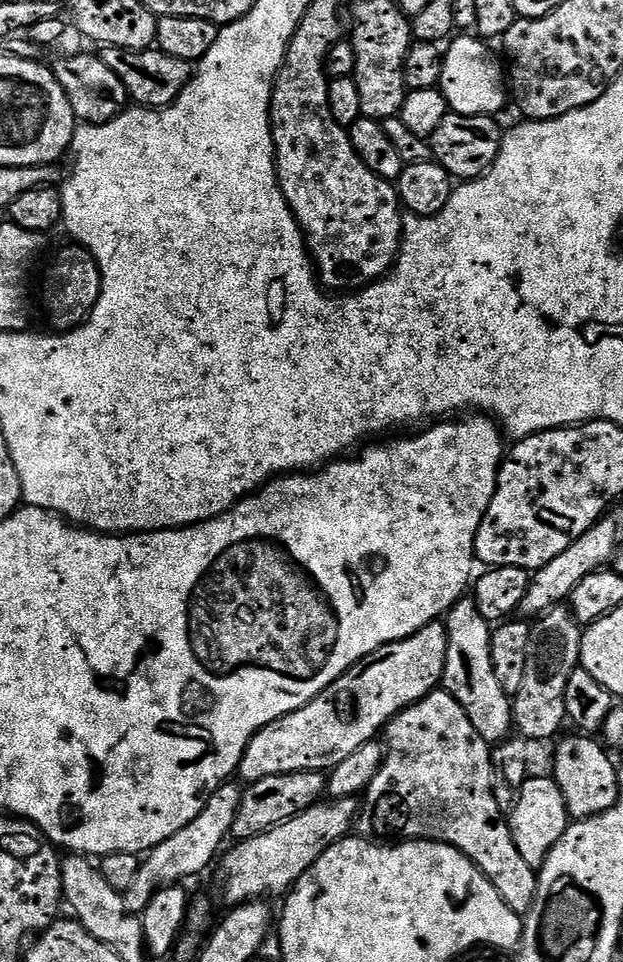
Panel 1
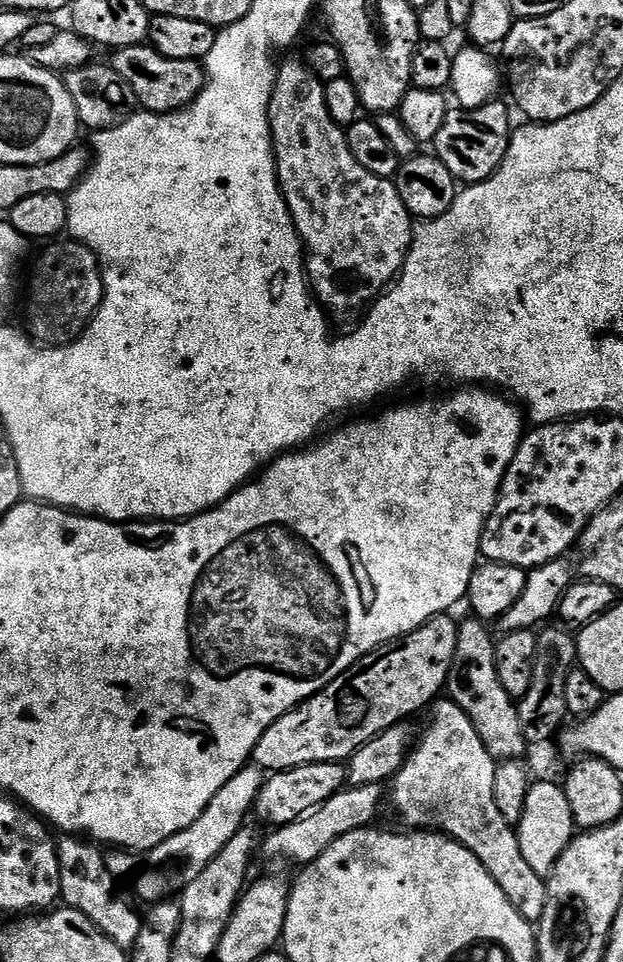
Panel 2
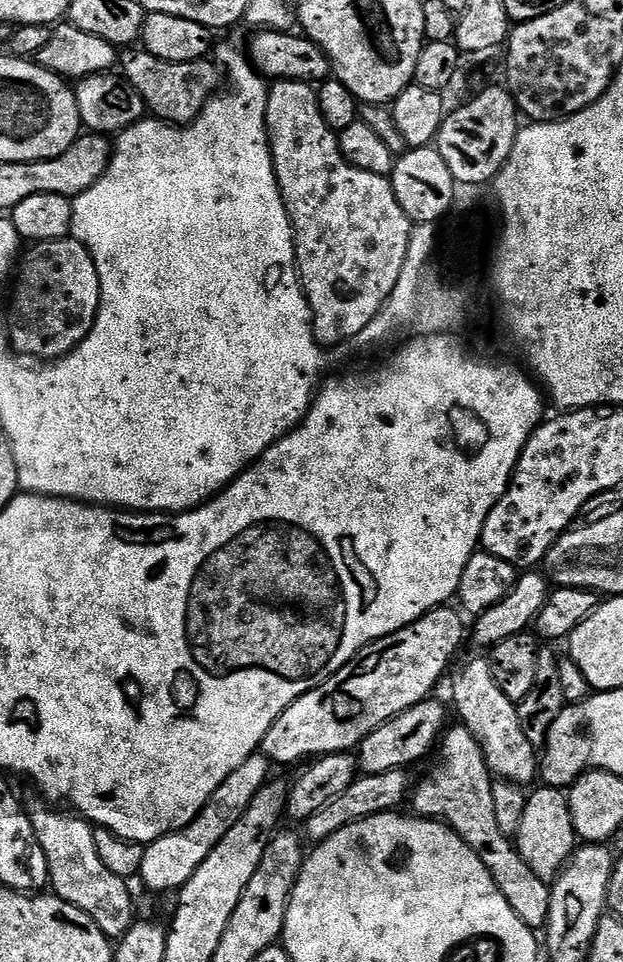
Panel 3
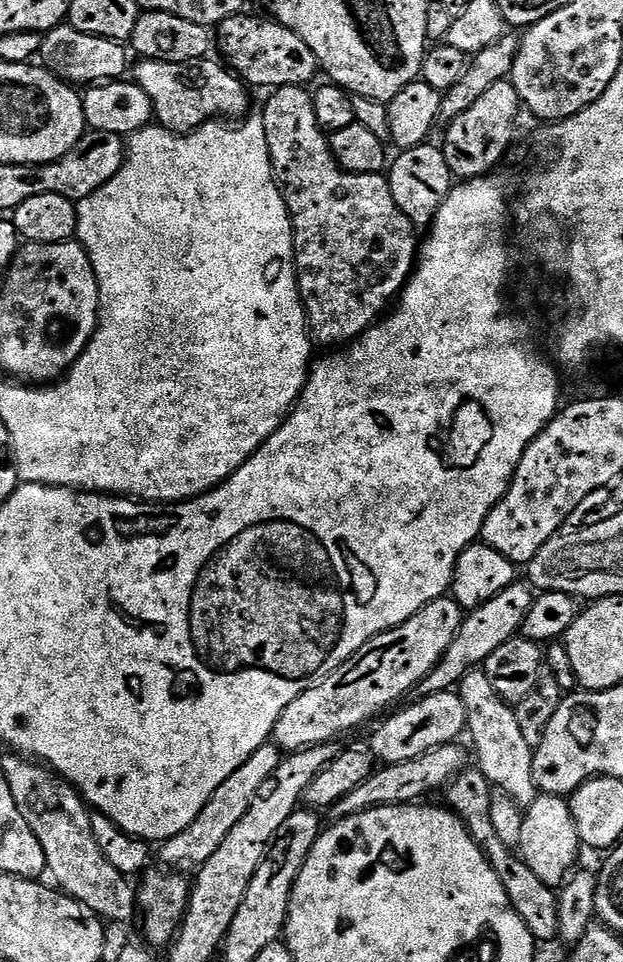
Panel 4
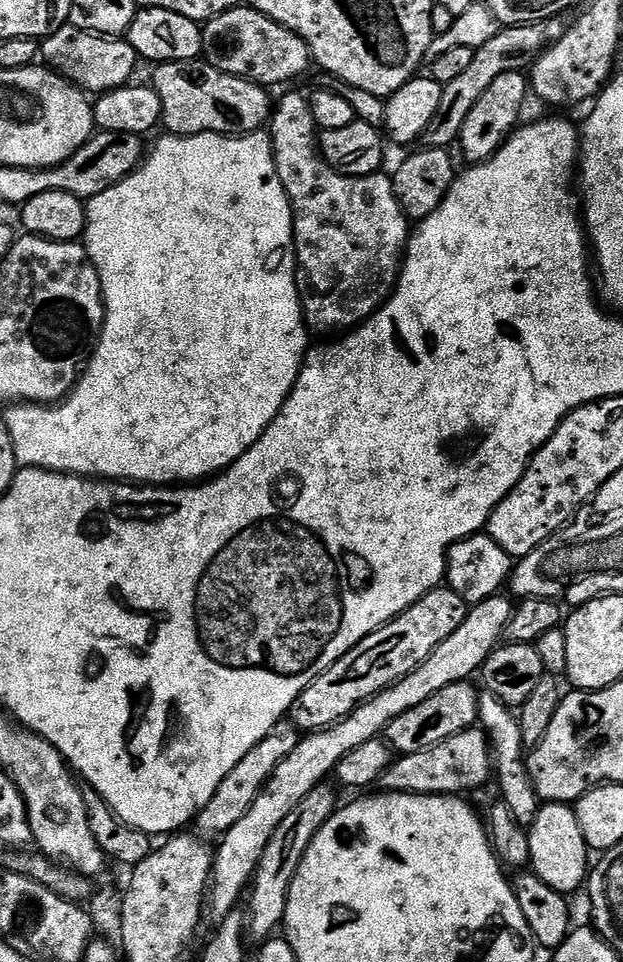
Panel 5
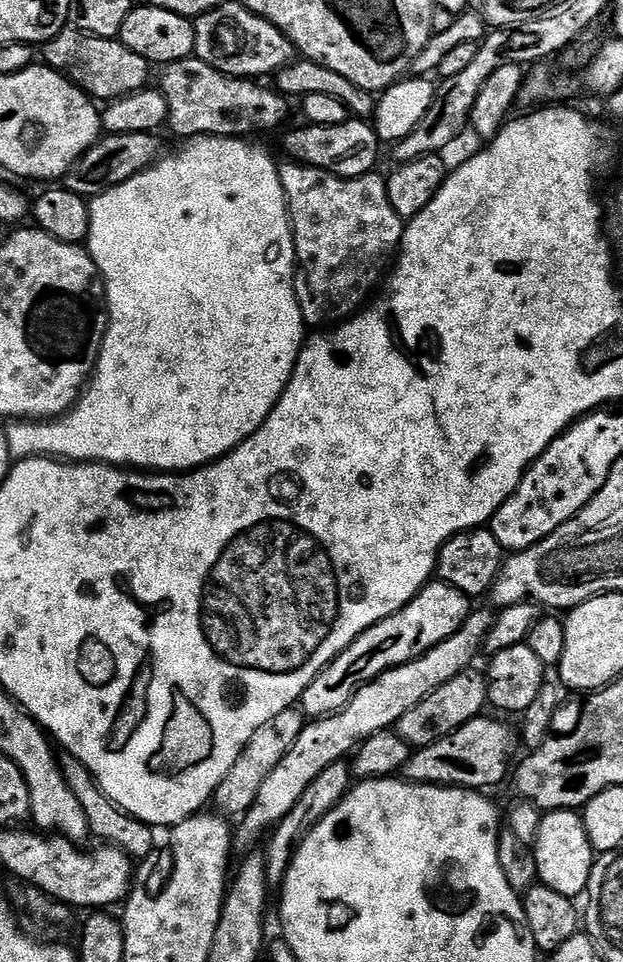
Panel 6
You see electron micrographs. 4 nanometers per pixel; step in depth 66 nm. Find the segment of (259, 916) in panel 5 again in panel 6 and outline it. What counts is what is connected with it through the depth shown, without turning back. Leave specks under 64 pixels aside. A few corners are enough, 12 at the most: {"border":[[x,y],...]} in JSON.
{"border":[[326,766],[267,837],[269,885],[283,885],[310,830],[353,783]]}

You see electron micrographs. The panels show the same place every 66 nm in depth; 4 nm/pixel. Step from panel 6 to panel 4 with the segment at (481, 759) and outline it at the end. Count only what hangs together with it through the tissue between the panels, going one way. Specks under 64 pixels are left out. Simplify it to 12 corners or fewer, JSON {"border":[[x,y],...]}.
{"border":[[459,743],[377,767],[330,809],[333,821],[414,804],[465,771]]}

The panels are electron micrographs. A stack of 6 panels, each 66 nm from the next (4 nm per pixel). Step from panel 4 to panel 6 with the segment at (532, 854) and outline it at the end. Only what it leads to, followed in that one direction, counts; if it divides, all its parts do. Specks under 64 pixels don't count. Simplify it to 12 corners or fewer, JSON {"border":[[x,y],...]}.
{"border":[[579,811],[541,815],[539,883],[587,893],[594,849]]}

